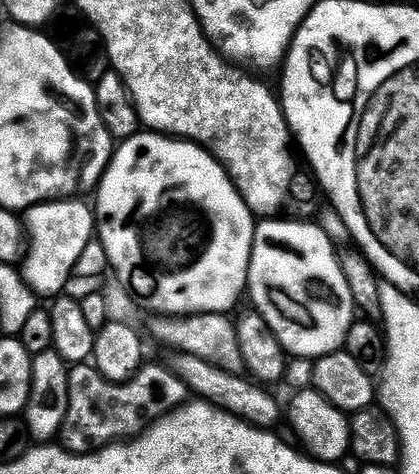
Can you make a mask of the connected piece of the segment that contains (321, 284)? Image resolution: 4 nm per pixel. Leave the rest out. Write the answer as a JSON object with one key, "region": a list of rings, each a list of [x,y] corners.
{"region":[[[263,221],[256,226],[247,291],[249,299],[251,295],[255,302],[254,310],[264,318],[284,352],[291,357],[296,355],[299,359],[314,361],[323,355],[331,355],[346,344],[349,329],[357,319],[357,308],[330,237],[311,223],[299,222],[303,221]]]}

